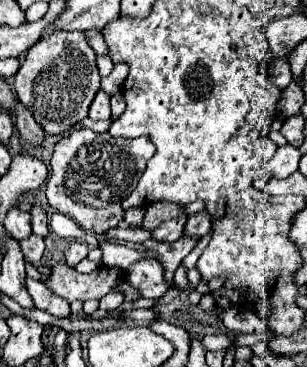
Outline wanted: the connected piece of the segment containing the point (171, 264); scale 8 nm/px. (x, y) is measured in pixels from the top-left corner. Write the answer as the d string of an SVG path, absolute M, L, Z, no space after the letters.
M182 238L182 240L176 240L172 244L162 244L162 242L156 242L156 240L146 240L144 246L158 254L158 260L160 260L160 264L164 268L164 280L166 280L168 286L172 286L172 278L174 278L176 268L180 266L182 258L186 254L190 254L190 250L196 246L196 242L190 240L190 238Z

